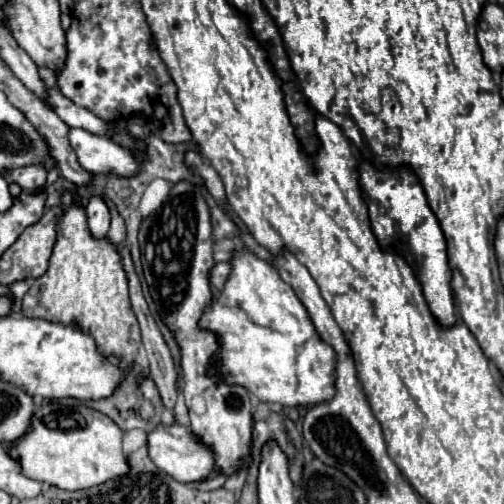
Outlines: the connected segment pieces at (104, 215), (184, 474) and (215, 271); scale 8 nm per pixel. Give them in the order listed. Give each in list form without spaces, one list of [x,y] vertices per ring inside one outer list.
[[[95,194],[89,198],[87,206],[87,220],[89,220],[89,230],[93,232],[95,238],[105,238],[109,232],[109,222],[111,222],[111,212],[103,196]]]
[[[181,424],[155,426],[153,430],[147,432],[147,448],[149,448],[149,458],[155,462],[155,466],[167,472],[169,476],[177,478],[177,482],[185,482],[185,484],[199,482],[213,472],[213,454],[201,444],[197,436],[191,434],[187,426]]]
[[[229,262],[215,263],[209,273],[209,282],[215,290],[221,290],[229,276]]]

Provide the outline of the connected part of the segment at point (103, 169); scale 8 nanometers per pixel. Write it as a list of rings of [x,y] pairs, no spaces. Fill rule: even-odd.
[[[69,128],[69,142],[77,154],[79,164],[95,174],[115,172],[119,176],[133,176],[137,172],[135,158],[123,146],[109,138],[95,136],[87,130]]]

